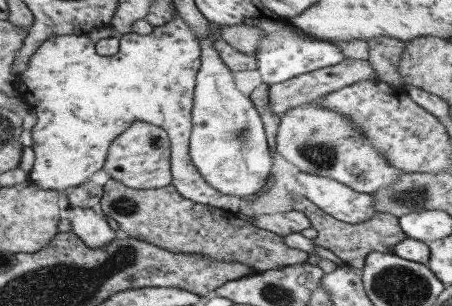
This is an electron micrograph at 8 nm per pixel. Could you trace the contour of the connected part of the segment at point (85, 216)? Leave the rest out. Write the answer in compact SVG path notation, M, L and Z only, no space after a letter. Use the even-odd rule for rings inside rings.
M74 207L72 214L74 218L69 220L72 226L69 233L76 235L86 248L102 248L115 239L115 232L110 229L104 215L97 209Z

